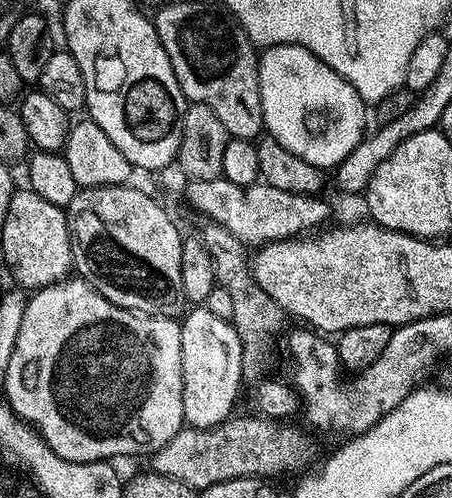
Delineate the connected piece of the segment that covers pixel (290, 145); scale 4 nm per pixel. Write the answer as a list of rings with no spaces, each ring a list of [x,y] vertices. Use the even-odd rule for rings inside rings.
[[[281,43],[265,48],[258,57],[258,80],[265,134],[314,167],[337,168],[367,134],[368,104],[306,47]]]

